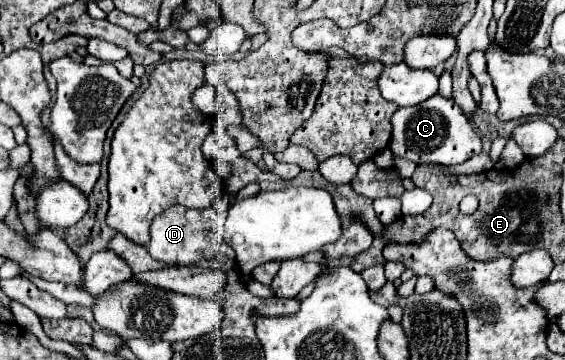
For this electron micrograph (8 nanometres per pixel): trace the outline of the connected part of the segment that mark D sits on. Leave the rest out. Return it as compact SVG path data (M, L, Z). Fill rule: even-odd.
M172 205L164 213L158 213L150 225L150 243L148 251L152 257L164 263L180 263L190 265L204 259L212 259L218 255L218 247L222 243L220 237L218 213L214 207L206 209L190 209L184 205Z

